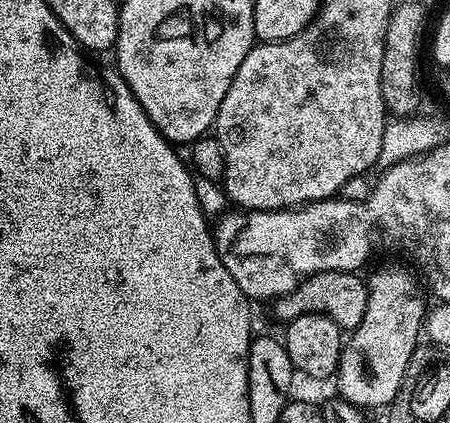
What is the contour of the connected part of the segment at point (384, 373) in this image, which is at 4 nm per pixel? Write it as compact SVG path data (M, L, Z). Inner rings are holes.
M380 267L366 279L368 285L366 313L363 321L351 332L344 350L341 352L340 364L334 383L338 385L337 394L356 407L386 407L396 399L397 391L402 383L402 376L408 364L408 353L419 346L419 335L422 335L424 322L428 312L428 304L417 281L400 267Z

